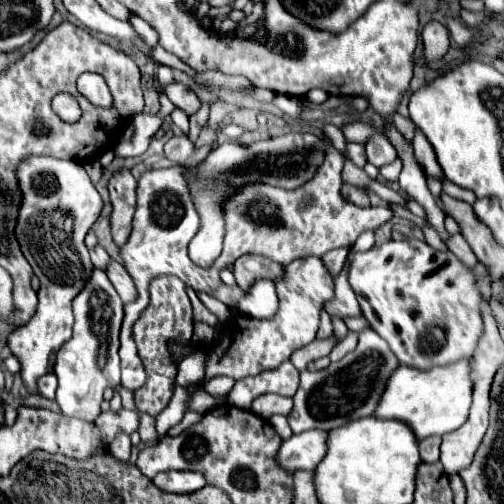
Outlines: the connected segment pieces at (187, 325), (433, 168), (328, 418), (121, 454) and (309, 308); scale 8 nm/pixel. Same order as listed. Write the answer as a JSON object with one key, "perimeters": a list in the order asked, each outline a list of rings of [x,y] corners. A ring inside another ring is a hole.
{"perimeters":[[[[175,276],[155,278],[151,282],[149,292],[151,292],[151,302],[149,302],[147,310],[141,312],[139,320],[133,324],[133,340],[139,348],[139,356],[143,356],[143,360],[145,360],[149,382],[147,382],[147,386],[135,390],[133,396],[135,396],[137,410],[155,418],[167,408],[167,404],[173,396],[173,390],[175,390],[177,368],[175,368],[175,360],[171,356],[169,346],[175,342],[179,348],[185,348],[191,342],[193,308],[191,308],[189,296],[185,292],[185,284]]],[[[417,129],[417,134],[415,134],[411,144],[413,144],[413,150],[415,150],[415,158],[417,158],[419,166],[423,168],[423,172],[427,176],[435,176],[435,178],[441,178],[441,182],[445,182],[443,170],[441,170],[441,166],[437,162],[433,146],[427,142],[427,136],[423,136],[421,130]]],[[[365,328],[363,332],[359,332],[357,348],[349,352],[343,360],[331,362],[329,368],[319,372],[309,372],[309,370],[301,372],[299,390],[293,396],[293,410],[287,414],[293,434],[311,428],[333,430],[347,422],[371,416],[385,390],[387,378],[395,370],[395,364],[399,364],[399,360],[395,358],[387,342],[379,334],[375,334],[375,330]],[[341,370],[343,370],[343,380],[341,380]]],[[[119,434],[111,444],[109,444],[111,456],[115,456],[121,462],[129,462],[131,456],[131,440],[127,434]]],[[[299,258],[285,266],[285,276],[275,282],[279,296],[279,310],[273,318],[255,320],[251,316],[233,316],[223,324],[223,336],[219,344],[207,348],[207,374],[201,382],[217,374],[249,374],[257,376],[263,370],[289,360],[289,356],[315,340],[319,328],[319,310],[333,298],[333,276],[321,258]]]]}

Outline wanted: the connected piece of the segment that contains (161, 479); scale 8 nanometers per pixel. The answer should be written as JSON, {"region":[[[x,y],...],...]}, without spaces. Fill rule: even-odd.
{"region":[[[167,470],[167,472],[159,472],[153,482],[167,492],[175,492],[175,494],[189,494],[195,490],[201,490],[205,486],[205,478],[203,474],[195,474],[193,471]]]}

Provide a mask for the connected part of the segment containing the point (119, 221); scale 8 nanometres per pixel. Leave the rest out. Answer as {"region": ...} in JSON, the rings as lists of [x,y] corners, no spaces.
{"region":[[[127,168],[117,170],[109,180],[109,196],[113,204],[111,212],[111,230],[117,246],[123,246],[131,234],[131,222],[135,214],[135,190],[137,180]]]}

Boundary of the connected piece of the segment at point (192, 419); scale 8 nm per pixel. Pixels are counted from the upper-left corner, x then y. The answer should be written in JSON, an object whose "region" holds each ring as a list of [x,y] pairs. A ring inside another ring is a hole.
{"region":[[[187,412],[187,414],[183,416],[183,420],[181,420],[177,426],[173,426],[173,428],[169,430],[169,436],[177,436],[177,434],[181,434],[187,426],[191,426],[191,424],[199,422],[199,418],[201,418],[201,414],[199,414],[199,412]]]}

